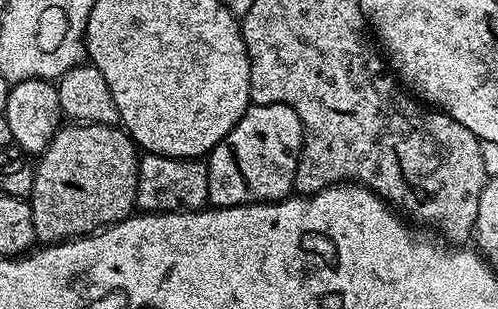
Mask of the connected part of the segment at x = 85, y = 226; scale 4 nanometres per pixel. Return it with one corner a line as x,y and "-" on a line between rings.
79,122
62,126
35,163
35,185
28,201
38,240
45,245
63,243
67,239
79,239
128,219
137,207
138,162
139,148
129,132
120,126

